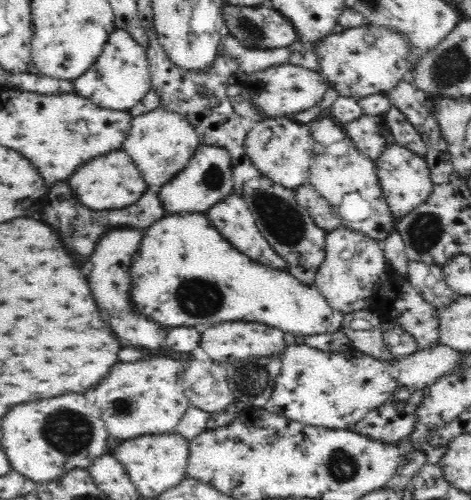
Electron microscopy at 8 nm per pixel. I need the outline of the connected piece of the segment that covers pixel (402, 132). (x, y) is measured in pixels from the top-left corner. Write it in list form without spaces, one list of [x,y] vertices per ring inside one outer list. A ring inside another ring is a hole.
[[[392,106],[387,113],[383,115],[391,133],[395,137],[395,143],[408,147],[421,158],[426,157],[425,142],[422,140],[419,132],[408,122],[408,119],[395,106]]]

